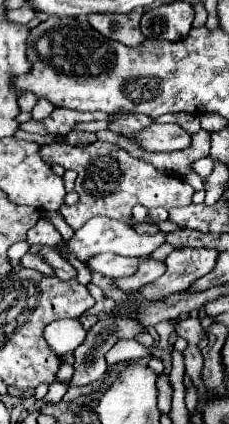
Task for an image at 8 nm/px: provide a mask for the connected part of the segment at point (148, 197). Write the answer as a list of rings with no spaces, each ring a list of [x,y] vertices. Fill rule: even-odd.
[[[91,143],[79,147],[43,145],[39,149],[39,155],[47,165],[61,165],[63,169],[77,171],[75,193],[79,195],[79,201],[75,205],[59,207],[59,213],[73,229],[81,229],[95,215],[105,215],[129,223],[129,219],[133,217],[131,209],[135,205],[143,205],[147,209],[153,207],[173,209],[189,205],[195,193],[195,189],[183,177],[161,173],[151,163],[131,157],[129,151],[113,143]]]

